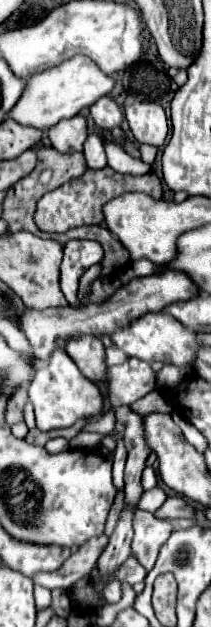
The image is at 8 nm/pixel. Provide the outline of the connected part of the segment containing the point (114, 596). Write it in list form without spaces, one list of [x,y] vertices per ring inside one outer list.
[[[113,580],[113,582],[105,584],[105,588],[103,588],[103,596],[105,596],[105,600],[107,600],[109,604],[119,602],[119,600],[121,600],[121,582]]]

